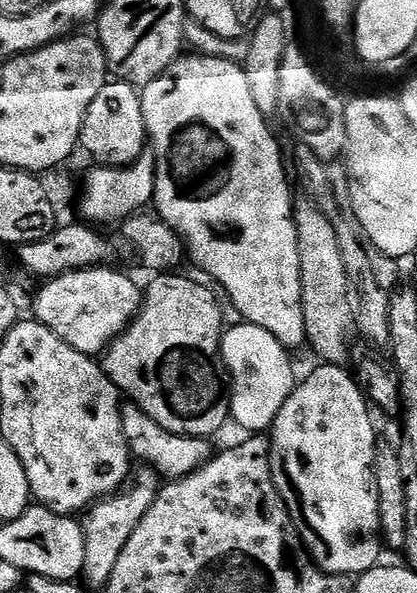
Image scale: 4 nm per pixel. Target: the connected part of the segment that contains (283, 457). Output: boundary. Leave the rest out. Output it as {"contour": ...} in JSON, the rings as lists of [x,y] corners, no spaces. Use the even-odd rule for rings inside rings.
{"contour":[[[323,364],[312,374],[308,380],[300,379],[295,388],[291,391],[291,396],[281,406],[274,424],[269,429],[269,439],[271,442],[271,469],[273,470],[273,482],[289,510],[291,520],[295,524],[295,529],[299,532],[299,537],[303,540],[303,546],[316,566],[322,572],[331,572],[335,576],[358,577],[369,569],[376,567],[379,560],[379,544],[381,548],[381,533],[379,531],[379,510],[378,510],[378,486],[374,476],[374,458],[376,434],[372,423],[369,422],[367,407],[369,401],[356,377],[347,373],[346,367],[337,364]]]}

